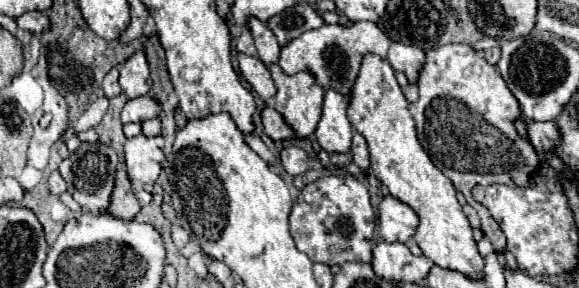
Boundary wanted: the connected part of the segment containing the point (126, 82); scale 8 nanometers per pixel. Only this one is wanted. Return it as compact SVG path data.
M142 50L134 52L122 66L120 66L120 86L128 98L138 98L150 92L150 72L146 64L146 56Z

